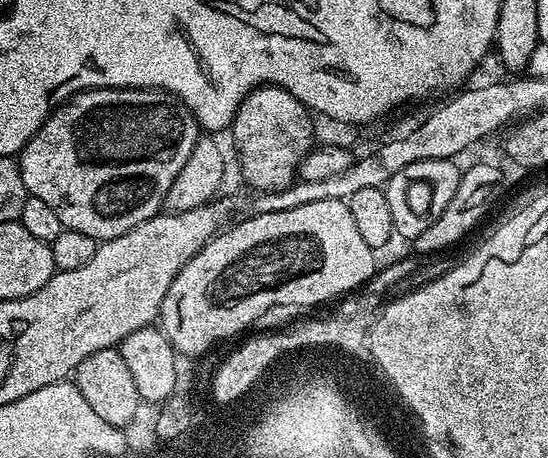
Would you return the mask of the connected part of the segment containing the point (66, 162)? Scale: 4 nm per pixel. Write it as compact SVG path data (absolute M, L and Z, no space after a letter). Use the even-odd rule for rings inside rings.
M89 87L59 104L30 137L18 156L22 181L29 195L50 205L65 229L86 233L97 241L122 237L142 221L161 214L174 177L182 173L190 149L201 138L202 128L190 108L168 91L142 87Z

